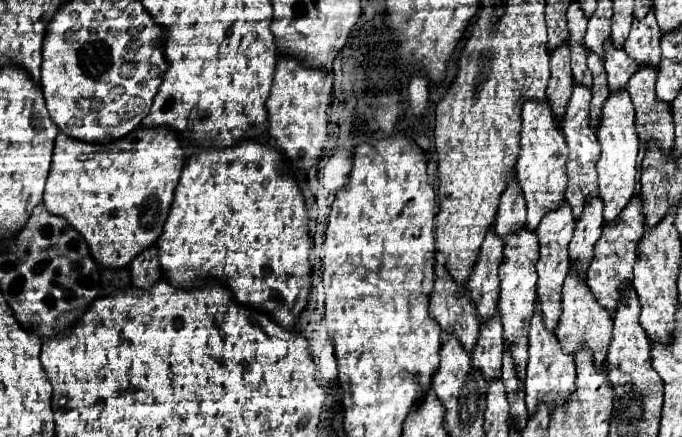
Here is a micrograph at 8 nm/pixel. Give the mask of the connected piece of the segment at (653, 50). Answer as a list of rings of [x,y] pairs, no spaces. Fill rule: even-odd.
[[[653,10],[643,20],[635,20],[631,26],[631,34],[625,42],[625,52],[639,64],[649,68],[659,68],[661,62],[661,30],[657,26]]]

